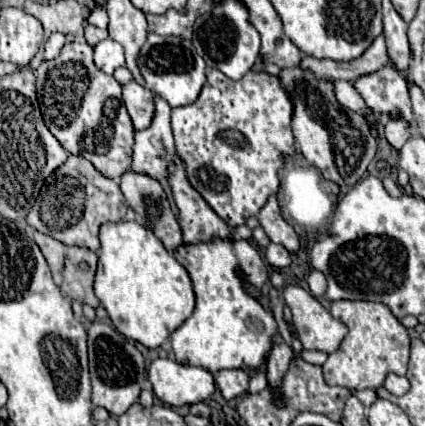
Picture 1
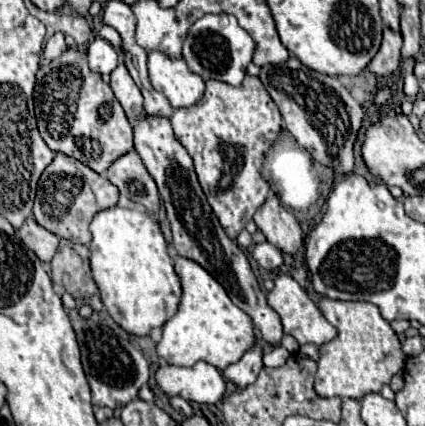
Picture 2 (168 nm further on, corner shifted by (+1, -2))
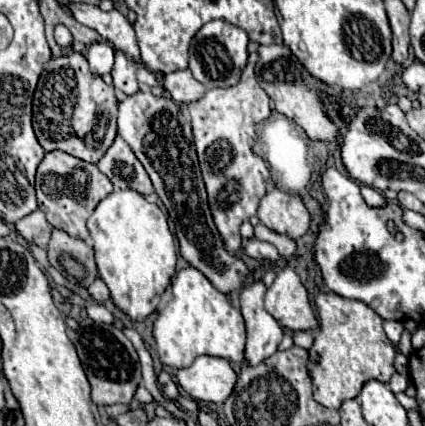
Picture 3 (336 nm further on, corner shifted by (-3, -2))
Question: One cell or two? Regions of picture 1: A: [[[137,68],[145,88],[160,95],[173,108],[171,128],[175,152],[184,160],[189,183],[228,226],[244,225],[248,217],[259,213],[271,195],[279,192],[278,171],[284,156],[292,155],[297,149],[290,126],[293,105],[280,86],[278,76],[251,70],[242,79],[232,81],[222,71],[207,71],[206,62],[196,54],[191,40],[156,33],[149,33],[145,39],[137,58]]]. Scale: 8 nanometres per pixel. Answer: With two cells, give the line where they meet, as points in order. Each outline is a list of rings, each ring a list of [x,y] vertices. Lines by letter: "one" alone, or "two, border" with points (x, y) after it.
A: two, border (207, 71), (205, 81), (197, 97), (188, 104), (173, 108)

